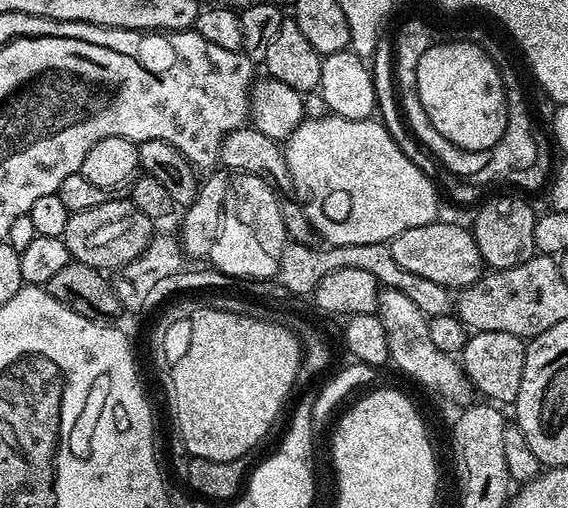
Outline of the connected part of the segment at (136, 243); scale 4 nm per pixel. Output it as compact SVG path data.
M108 198L101 206L93 206L93 210L71 213L69 226L65 226L62 239L72 261L100 270L118 270L133 262L147 249L153 235L151 225L152 218L142 213L130 198Z

